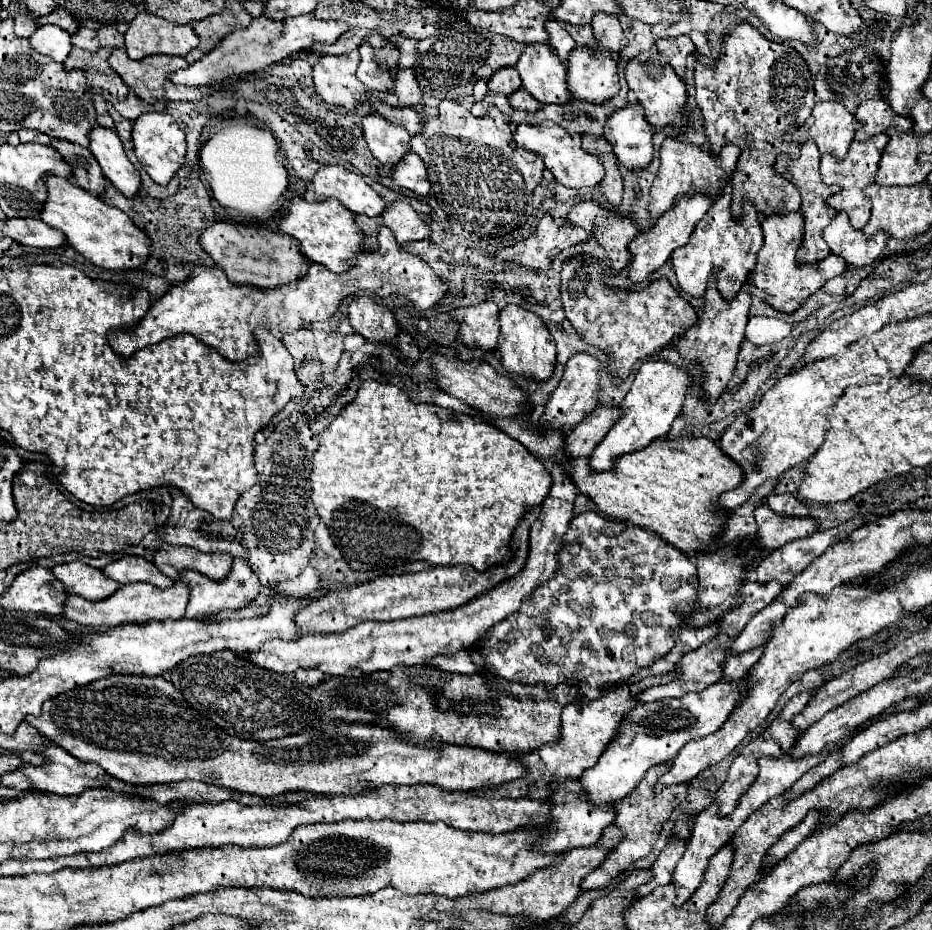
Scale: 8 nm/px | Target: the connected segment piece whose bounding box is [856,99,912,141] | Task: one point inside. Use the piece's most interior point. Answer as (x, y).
(875, 116)

